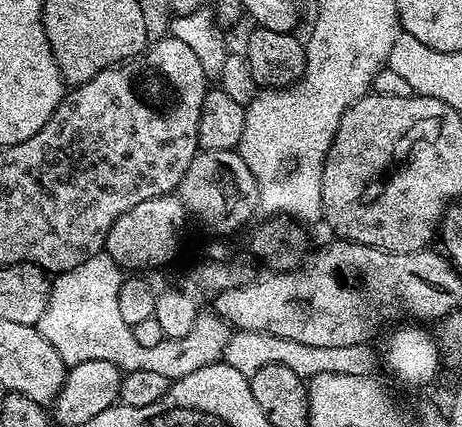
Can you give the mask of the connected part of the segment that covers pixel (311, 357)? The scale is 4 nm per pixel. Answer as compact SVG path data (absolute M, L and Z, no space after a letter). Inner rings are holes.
M238 332L229 335L222 360L243 376L253 376L262 366L277 364L294 370L304 381L310 381L318 374L358 374L367 376L375 373L378 356L371 352L368 344L354 346L302 346L302 342L290 342L290 338L274 338L265 332Z

